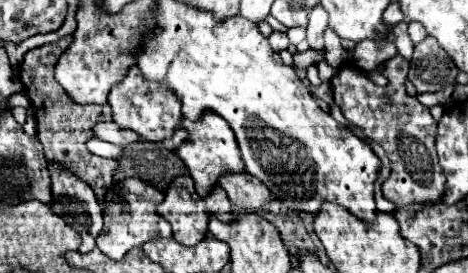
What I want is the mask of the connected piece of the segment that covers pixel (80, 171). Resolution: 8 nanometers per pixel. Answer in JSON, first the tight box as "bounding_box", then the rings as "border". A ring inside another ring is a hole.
{"bounding_box":[20,36,118,204],"border":[[[64,36],[58,42],[44,44],[40,48],[26,52],[24,62],[20,64],[20,80],[26,88],[26,96],[30,98],[32,108],[34,108],[34,116],[38,122],[38,140],[44,146],[46,160],[50,164],[62,166],[64,170],[68,170],[74,176],[78,176],[80,180],[84,180],[94,190],[98,202],[104,204],[106,192],[114,186],[114,172],[118,170],[118,162],[90,154],[86,148],[86,142],[94,136],[94,132],[92,132],[94,124],[112,122],[112,110],[108,104],[104,104],[104,106],[94,106],[94,104],[80,106],[80,104],[76,104],[62,90],[62,86],[56,82],[54,66],[58,62],[58,58],[62,56],[62,52],[70,44],[72,44],[72,36]],[[90,108],[92,108],[92,112],[90,112]]]}

